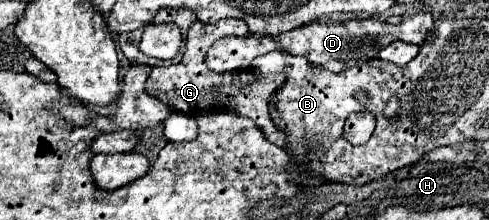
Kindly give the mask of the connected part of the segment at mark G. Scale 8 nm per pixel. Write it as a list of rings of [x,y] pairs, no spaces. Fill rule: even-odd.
[[[222,19],[214,25],[202,25],[196,21],[188,29],[186,37],[186,53],[182,55],[182,61],[178,65],[170,67],[152,67],[152,73],[146,81],[146,91],[152,97],[158,97],[176,113],[188,113],[188,115],[198,115],[198,113],[210,113],[210,111],[232,111],[238,117],[250,117],[258,123],[258,127],[266,133],[268,141],[278,145],[284,151],[290,151],[290,143],[286,141],[286,131],[276,127],[270,115],[270,103],[274,93],[284,85],[284,75],[286,73],[252,73],[252,71],[230,71],[230,73],[214,73],[206,67],[206,51],[212,47],[214,41],[222,37],[248,37],[248,29],[244,21],[240,19]],[[220,97],[230,97],[234,99],[236,107],[224,107]]]

